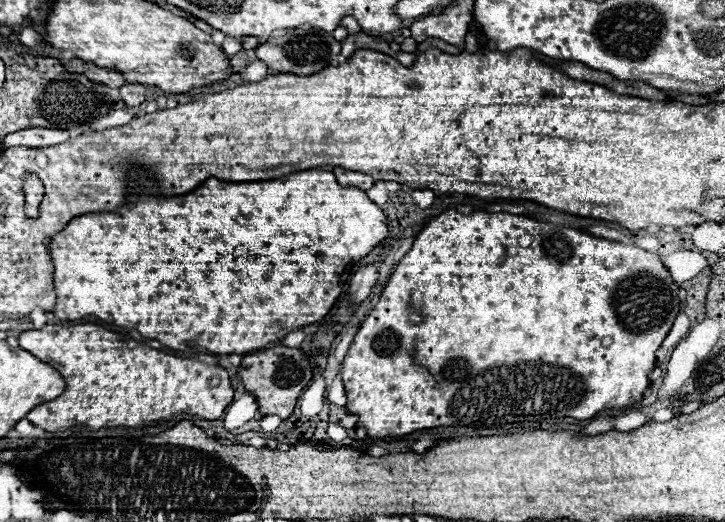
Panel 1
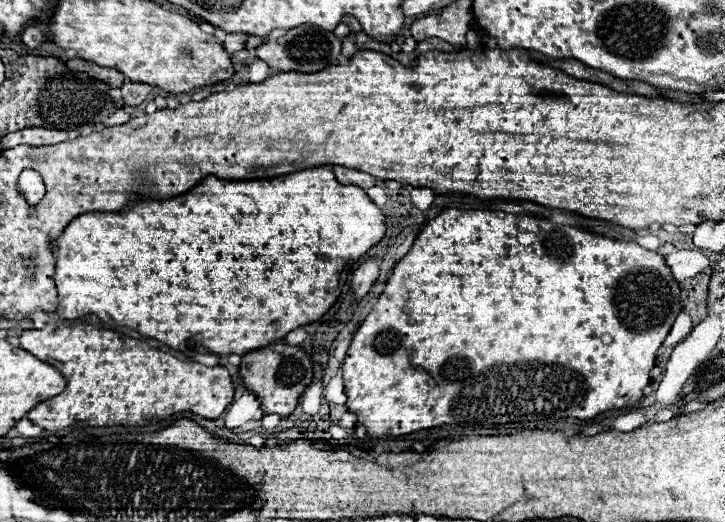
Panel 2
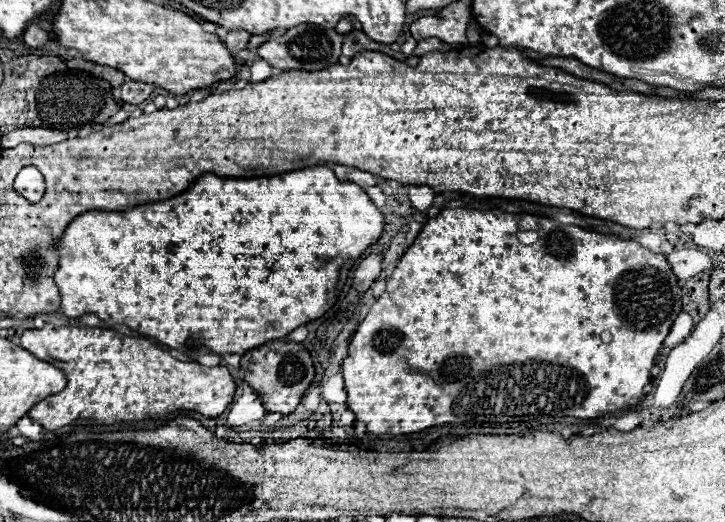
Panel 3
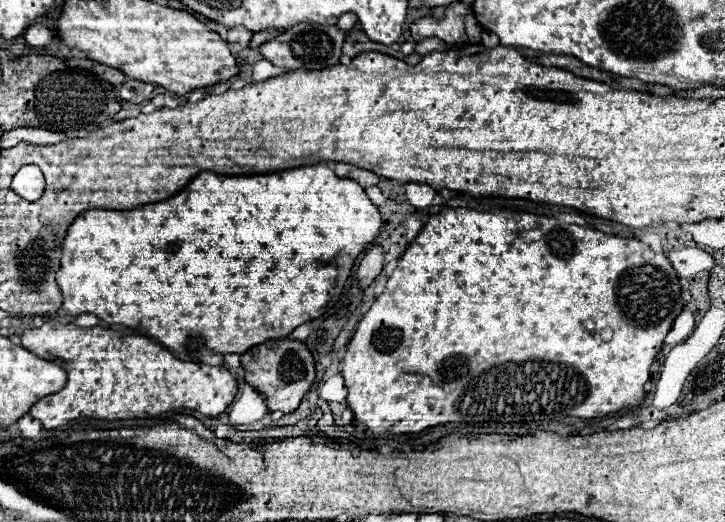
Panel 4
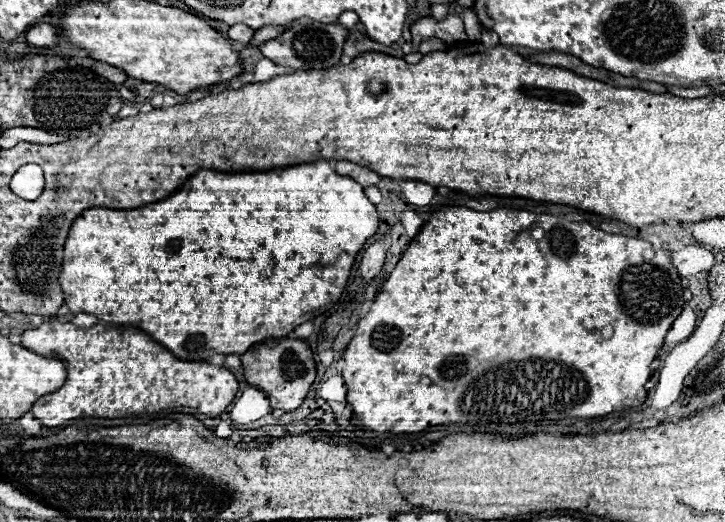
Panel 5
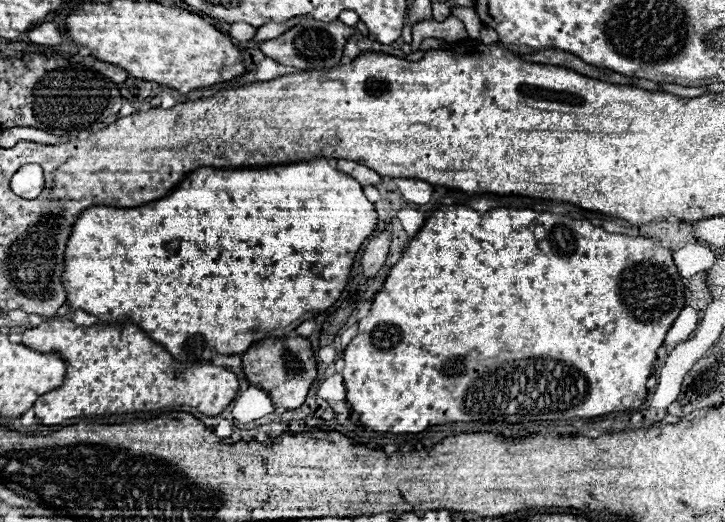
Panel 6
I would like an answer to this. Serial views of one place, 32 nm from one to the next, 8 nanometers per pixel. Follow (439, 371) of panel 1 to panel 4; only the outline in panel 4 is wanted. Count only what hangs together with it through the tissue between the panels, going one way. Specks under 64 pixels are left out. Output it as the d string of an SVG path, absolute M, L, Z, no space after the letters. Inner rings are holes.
M442 208L434 214L414 242L400 256L396 270L386 282L384 292L376 298L368 314L360 320L354 338L344 356L342 376L348 388L348 406L356 420L368 430L382 434L422 432L424 428L446 422L530 422L530 420L558 420L566 416L598 418L626 406L640 406L644 402L644 384L650 380L650 366L662 348L662 342L672 328L672 322L682 312L682 288L668 256L654 252L648 244L636 238L622 238L592 230L590 226L566 224L550 216L528 212L492 210L476 212L470 208ZM540 228L544 236L538 242L522 242L520 232Z

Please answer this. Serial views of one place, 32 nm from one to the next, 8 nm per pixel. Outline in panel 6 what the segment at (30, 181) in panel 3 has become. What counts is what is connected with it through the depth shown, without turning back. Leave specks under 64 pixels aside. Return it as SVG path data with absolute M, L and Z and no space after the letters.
M36 164L22 166L12 178L12 190L22 198L36 198L44 185L43 170Z

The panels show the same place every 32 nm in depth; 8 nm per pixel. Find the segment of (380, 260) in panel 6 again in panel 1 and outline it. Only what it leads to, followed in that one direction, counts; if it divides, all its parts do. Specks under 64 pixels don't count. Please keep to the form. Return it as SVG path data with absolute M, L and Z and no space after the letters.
M366 264L352 276L352 280L350 280L350 300L352 300L354 306L358 306L362 300L368 298L376 280L378 280L378 264Z

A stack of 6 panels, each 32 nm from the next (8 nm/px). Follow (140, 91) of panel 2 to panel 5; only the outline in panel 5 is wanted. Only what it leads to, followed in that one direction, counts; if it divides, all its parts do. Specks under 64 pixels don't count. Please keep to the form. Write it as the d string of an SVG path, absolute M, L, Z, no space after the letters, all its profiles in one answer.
M128 78L122 86L120 86L120 96L128 102L144 102L152 96L156 84L152 82L142 82L136 78Z

